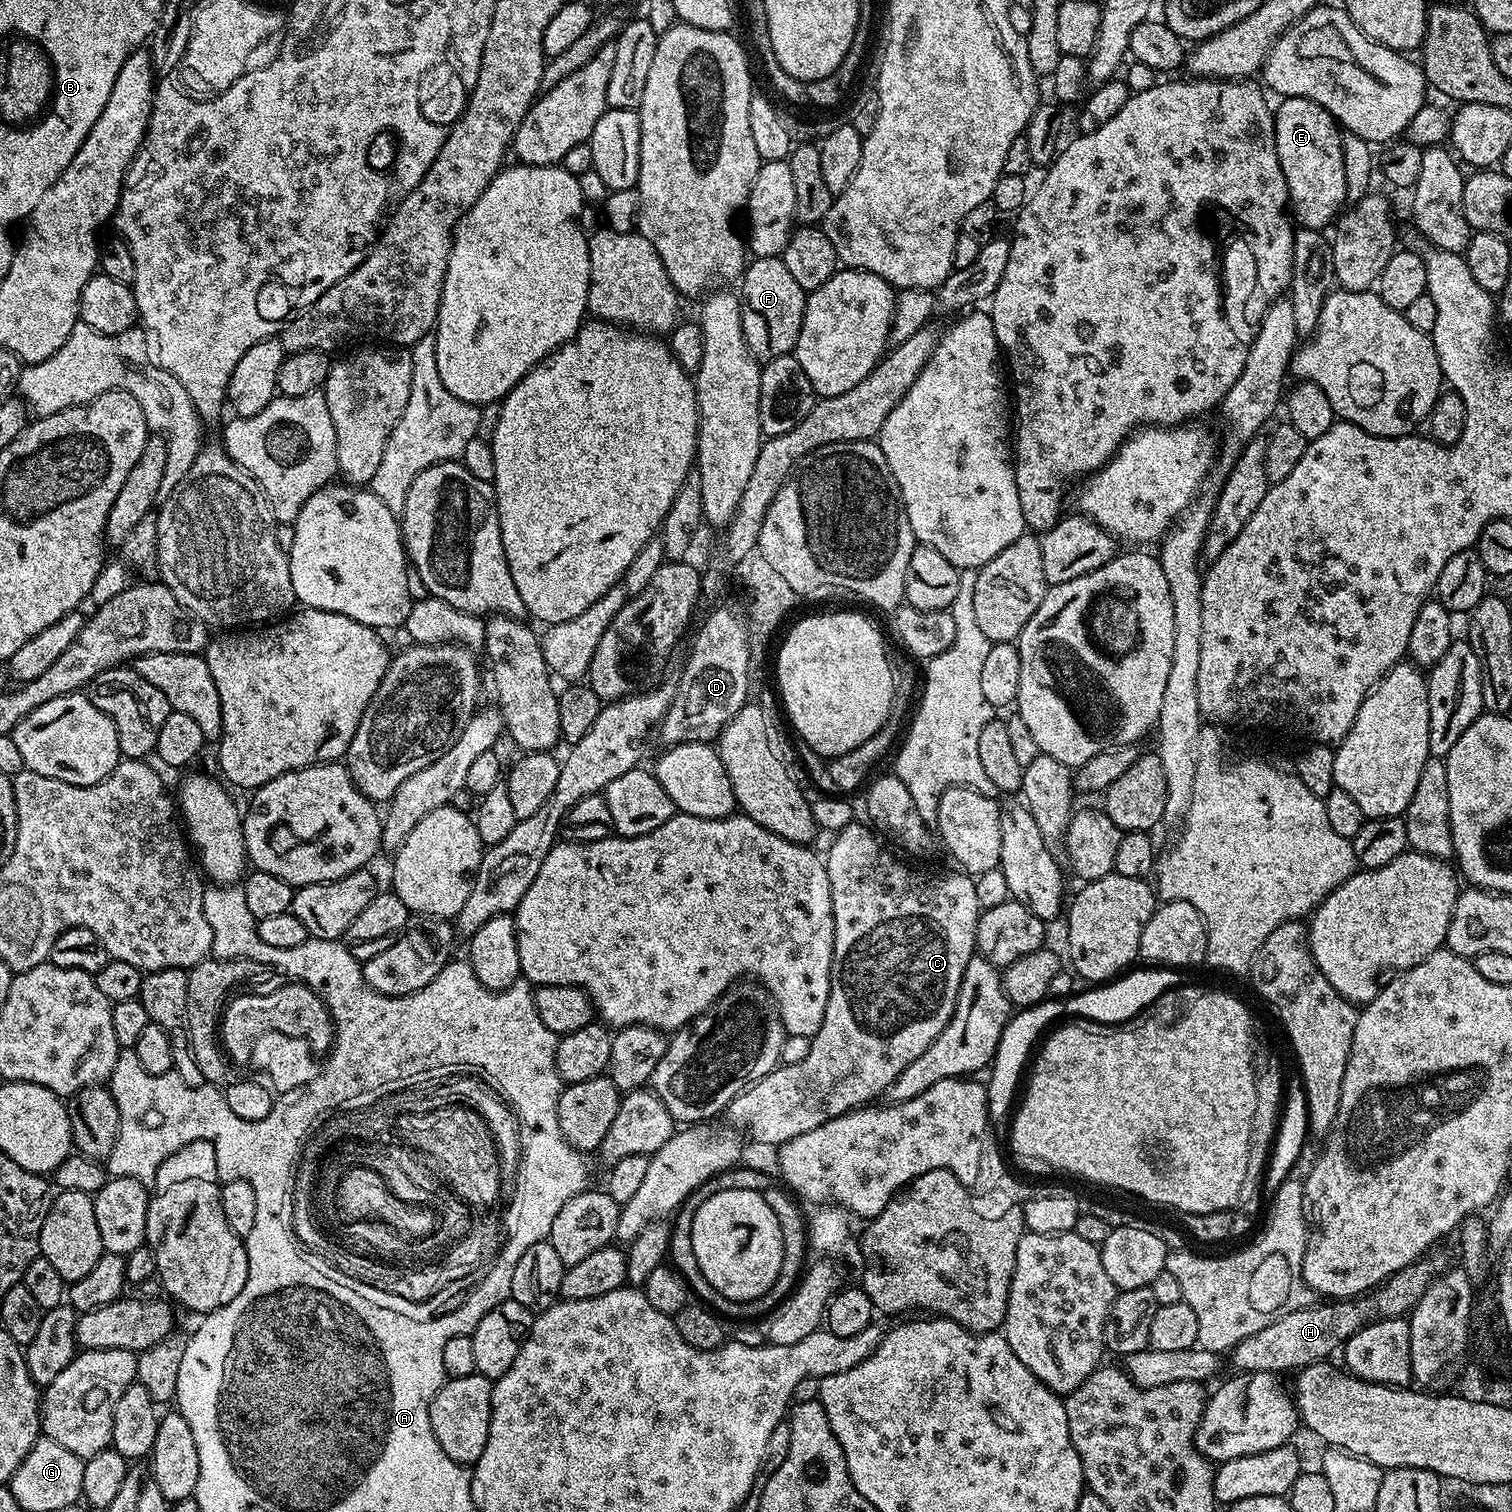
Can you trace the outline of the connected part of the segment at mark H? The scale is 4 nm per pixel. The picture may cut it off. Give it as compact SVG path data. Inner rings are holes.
M1425 1255L1416 1261L1415 1264L1406 1266L1398 1270L1393 1276L1389 1276L1383 1284L1379 1285L1371 1294L1362 1295L1346 1300L1337 1300L1335 1302L1313 1302L1308 1308L1294 1310L1294 1314L1282 1314L1278 1322L1270 1322L1270 1326L1262 1326L1258 1334L1250 1334L1250 1338L1242 1338L1230 1349L1232 1364L1237 1373L1242 1372L1275 1372L1277 1374L1295 1373L1297 1370L1329 1359L1332 1351L1339 1349L1354 1333L1360 1328L1365 1328L1371 1321L1377 1319L1385 1320L1395 1316L1407 1317L1411 1313L1412 1307L1422 1298L1422 1294L1428 1288L1428 1285L1436 1279L1437 1275L1444 1271L1446 1261L1440 1256Z

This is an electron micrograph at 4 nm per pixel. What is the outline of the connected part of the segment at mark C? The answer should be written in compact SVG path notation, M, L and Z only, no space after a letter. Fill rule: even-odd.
M853 822L845 826L843 830L835 833L832 845L828 848L826 863L828 877L830 878L830 898L832 899L832 913L834 914L834 954L832 955L832 973L830 974L830 998L826 1002L826 1014L822 1018L822 1026L811 1037L812 1045L810 1054L802 1058L797 1064L786 1064L772 1069L770 1074L751 1084L743 1092L731 1100L726 1109L731 1123L737 1129L748 1128L748 1132L760 1144L773 1144L779 1146L785 1144L790 1138L796 1138L798 1134L806 1134L806 1130L814 1130L814 1126L822 1126L822 1122L830 1122L830 1118L841 1116L851 1112L854 1108L868 1106L873 1103L875 1096L883 1097L888 1087L942 1034L946 1022L954 1014L954 1006L958 998L958 990L962 982L962 974L970 962L970 958L976 952L976 927L980 921L980 899L976 893L976 880L971 875L960 870L954 872L919 872L900 860L895 860L886 849L880 845L881 837L867 823Z

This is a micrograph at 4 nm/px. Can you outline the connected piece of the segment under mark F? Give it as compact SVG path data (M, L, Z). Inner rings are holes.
M779 256L755 257L742 273L738 295L742 330L753 356L761 362L767 362L789 355L795 349L798 334L802 330L806 293L790 275L790 270L786 270L784 259Z

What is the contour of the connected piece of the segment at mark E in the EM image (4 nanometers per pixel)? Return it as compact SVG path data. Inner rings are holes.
M1290 97L1279 103L1274 108L1276 149L1286 178L1291 215L1299 227L1327 229L1327 224L1329 227L1341 215L1348 200L1346 166L1342 166L1341 129L1335 117L1318 102Z

